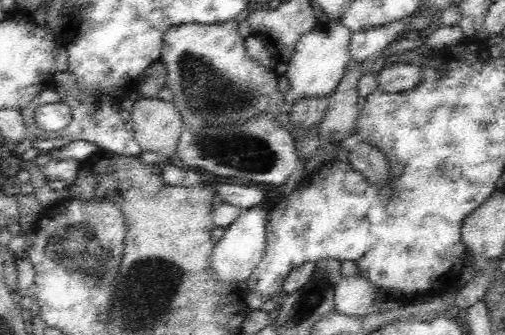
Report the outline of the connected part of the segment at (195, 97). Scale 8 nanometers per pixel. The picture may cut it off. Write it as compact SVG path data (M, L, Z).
M232 19L218 24L180 23L169 26L163 35L160 60L167 68L167 87L171 89L173 103L185 124L221 125L236 124L254 115L269 112L277 116L281 105L288 107L285 95L277 88L278 74L273 68L263 67L249 59L243 38L238 31L239 20Z

